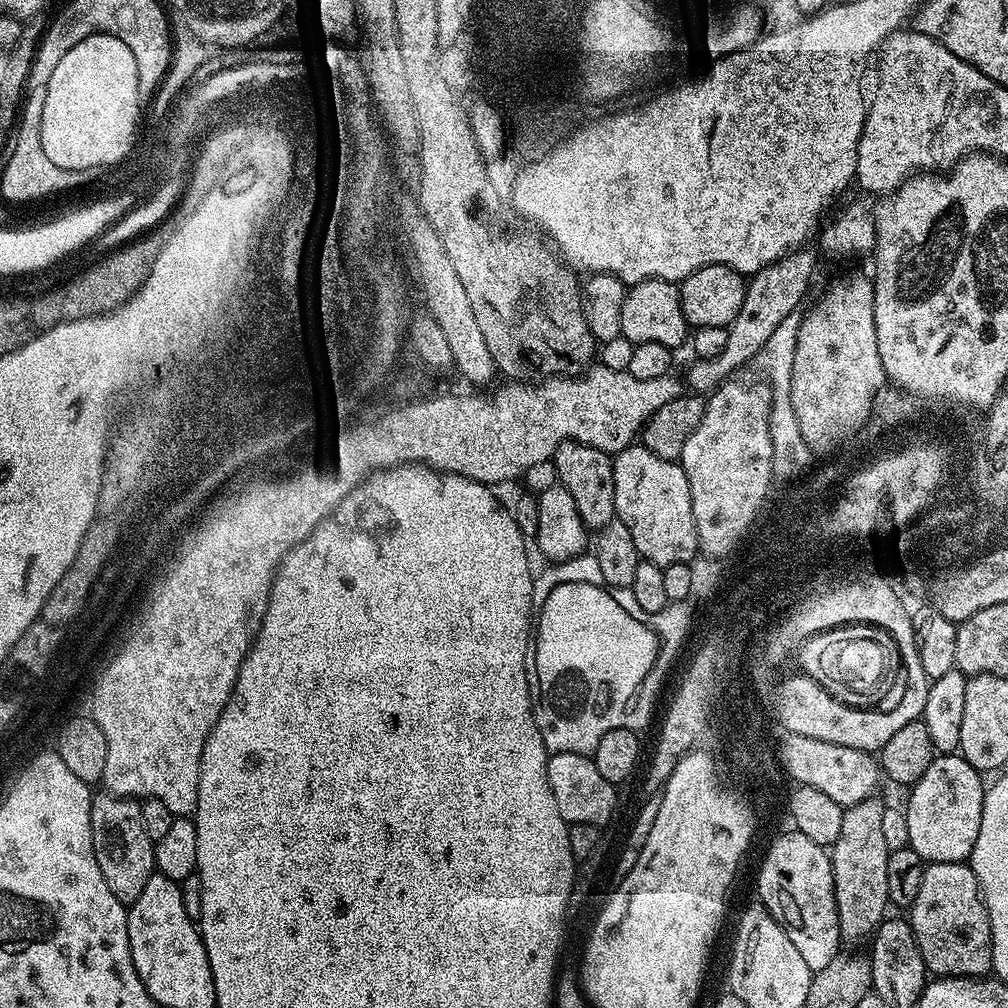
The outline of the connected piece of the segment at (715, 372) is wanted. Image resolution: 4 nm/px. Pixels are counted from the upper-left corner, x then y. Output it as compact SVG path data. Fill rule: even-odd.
M793 250L780 260L768 264L762 270L758 270L747 281L744 289L744 301L742 302L742 310L738 310L738 318L734 318L734 322L728 328L728 337L726 338L726 350L722 350L722 354L718 354L709 360L697 359L696 364L692 364L688 368L688 380L686 376L686 384L688 384L693 393L711 394L729 379L744 363L755 361L756 355L762 350L766 344L766 340L770 338L770 334L777 329L778 324L791 312L797 311L801 307L799 305L804 300L804 295L808 292L808 287L812 284L812 275L816 272L816 256L809 250Z

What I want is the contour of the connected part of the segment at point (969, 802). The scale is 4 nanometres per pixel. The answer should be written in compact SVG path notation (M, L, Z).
M940 754L935 760L930 762L930 770L926 770L926 774L922 774L922 778L918 778L916 784L911 785L908 796L908 804L906 803L906 811L908 821L910 822L910 847L920 855L929 865L941 864L942 862L950 862L951 864L959 864L967 861L971 857L974 850L974 842L978 842L978 826L982 826L982 802L984 801L984 789L986 787L981 773L976 771L974 766L970 766L970 762L966 762L964 757L959 754Z

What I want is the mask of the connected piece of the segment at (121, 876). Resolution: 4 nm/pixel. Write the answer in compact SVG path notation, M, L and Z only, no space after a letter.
M100 790L92 797L90 806L90 830L94 858L110 886L110 894L125 906L131 906L146 882L156 872L156 850L146 826L142 826L141 801L127 796L113 796L107 790Z

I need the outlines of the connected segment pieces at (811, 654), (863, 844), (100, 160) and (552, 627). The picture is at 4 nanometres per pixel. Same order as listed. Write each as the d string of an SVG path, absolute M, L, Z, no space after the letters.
M846 624L842 628L827 628L817 639L803 641L802 648L804 653L800 656L799 665L802 671L814 678L831 696L838 698L838 702L849 704L851 708L875 709L883 705L883 700L891 694L896 679L899 676L901 679L902 676L900 651L885 628L874 628L870 624Z
M873 798L845 808L838 842L830 846L834 874L834 902L838 910L840 939L845 945L856 944L864 939L867 941L886 919L888 912L886 910L890 908L886 886L886 862L889 850L882 831L882 814L885 807L885 801Z
M97 34L87 36L78 46L74 46L54 66L54 74L50 74L46 90L46 102L42 106L42 148L48 149L51 161L58 168L84 172L88 168L104 168L115 166L133 150L129 139L132 135L135 119L142 115L142 97L138 94L138 72L136 59L122 42L113 36Z
M568 582L558 586L544 605L538 609L538 623L536 632L536 660L534 656L534 711L536 713L536 725L542 734L542 742L548 747L549 753L559 750L592 750L596 743L602 742L606 734L610 734L608 726L616 720L616 712L624 712L624 698L630 696L630 690L634 688L634 680L640 680L640 672L648 669L648 646L646 640L626 640L632 636L632 624L624 624L624 616L616 616L616 607L613 600L608 600L609 589L598 585L590 585L589 582Z

